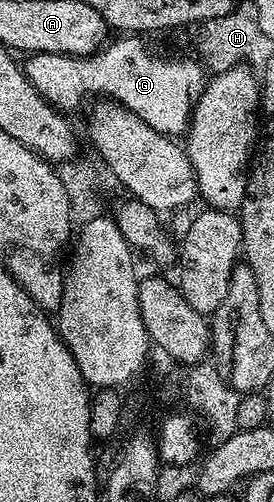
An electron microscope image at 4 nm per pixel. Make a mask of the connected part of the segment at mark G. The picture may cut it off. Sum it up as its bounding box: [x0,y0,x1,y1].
[24,34,208,138]

